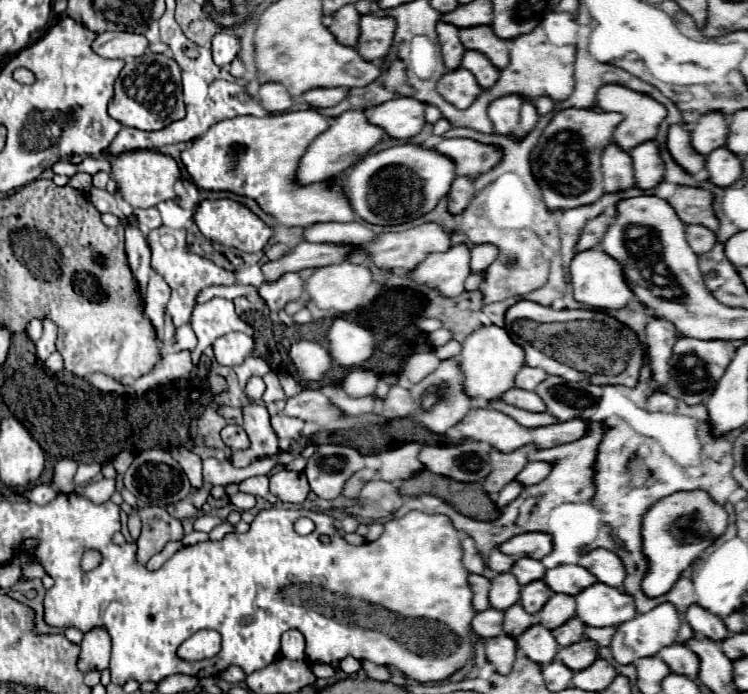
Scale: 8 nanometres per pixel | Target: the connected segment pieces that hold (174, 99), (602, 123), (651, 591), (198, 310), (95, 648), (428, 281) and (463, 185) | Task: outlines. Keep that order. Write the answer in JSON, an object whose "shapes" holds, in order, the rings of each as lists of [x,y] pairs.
{"shapes":[[[[146,53],[128,59],[114,83],[114,99],[108,105],[108,115],[126,127],[140,131],[158,131],[174,121],[184,119],[180,67],[174,59],[160,53]]],[[[564,109],[554,115],[530,155],[532,175],[540,185],[544,203],[550,211],[566,211],[582,205],[592,205],[602,197],[604,191],[600,151],[604,151],[612,143],[614,129],[622,119],[624,115],[608,115],[594,109]]],[[[680,491],[656,501],[642,519],[642,553],[648,559],[648,569],[642,579],[642,591],[654,599],[666,595],[680,575],[708,549],[716,537],[722,537],[728,527],[728,513],[706,491]]],[[[214,297],[202,305],[196,305],[192,309],[190,325],[198,337],[198,344],[192,352],[193,370],[196,371],[203,351],[214,343],[220,335],[228,331],[244,331],[246,335],[252,335],[252,327],[240,321],[240,317],[234,311],[234,303],[230,299]]],[[[104,629],[88,631],[80,643],[80,653],[78,653],[78,669],[82,673],[90,671],[104,671],[108,669],[110,663],[110,639]]],[[[456,245],[444,253],[432,253],[408,273],[408,277],[436,291],[440,297],[458,297],[470,275],[470,249]]],[[[454,179],[452,187],[450,187],[450,193],[448,193],[448,213],[450,215],[458,215],[462,213],[470,199],[474,197],[474,183],[472,179]]]]}

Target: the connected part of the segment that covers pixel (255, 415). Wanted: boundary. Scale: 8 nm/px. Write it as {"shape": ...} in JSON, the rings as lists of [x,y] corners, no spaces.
{"shape":[[[244,405],[242,407],[242,427],[248,433],[252,445],[248,451],[238,451],[232,455],[234,467],[247,467],[250,463],[275,454],[278,451],[278,437],[270,427],[270,417],[264,405]]]}

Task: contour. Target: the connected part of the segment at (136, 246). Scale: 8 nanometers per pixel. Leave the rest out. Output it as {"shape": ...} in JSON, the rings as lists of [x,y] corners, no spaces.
{"shape":[[[128,215],[132,219],[132,227],[126,227],[126,257],[128,257],[128,267],[134,275],[134,281],[138,285],[140,295],[146,295],[146,285],[148,285],[148,271],[150,271],[150,259],[148,259],[148,243],[138,231],[136,217]]]}

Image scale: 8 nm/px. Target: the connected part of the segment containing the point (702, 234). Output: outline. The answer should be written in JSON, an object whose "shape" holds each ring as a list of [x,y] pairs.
{"shape":[[[686,227],[686,241],[696,255],[704,255],[716,243],[716,235],[712,231],[704,231],[704,227]]]}

